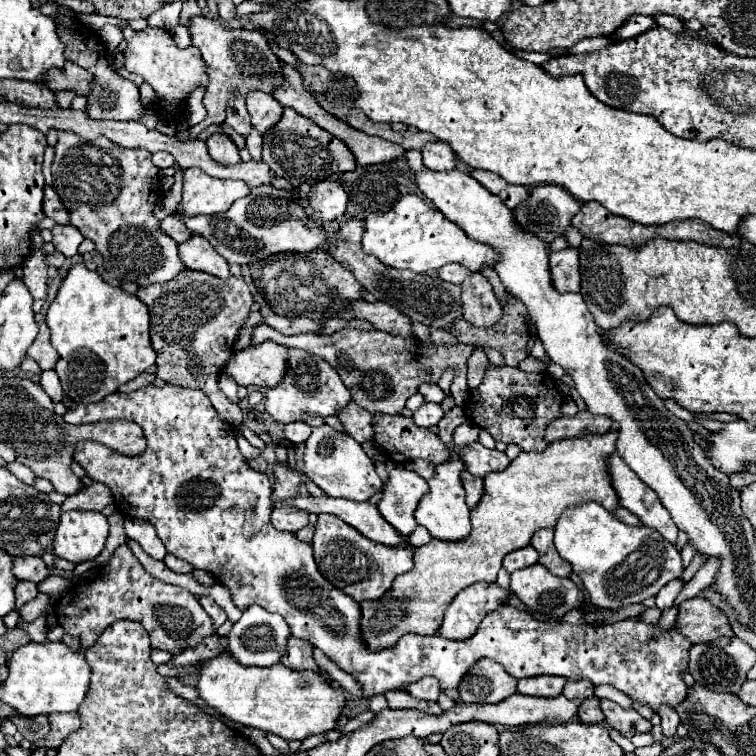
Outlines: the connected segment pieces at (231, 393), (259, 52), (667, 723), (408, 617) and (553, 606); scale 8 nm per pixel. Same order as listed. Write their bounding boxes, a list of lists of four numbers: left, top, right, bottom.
[[218,375,239,403],[190,16,284,138],[660,708,680,738],[362,432,620,648],[510,564,584,616]]

